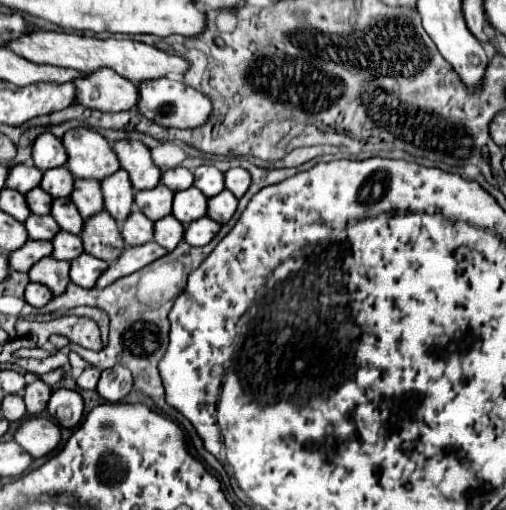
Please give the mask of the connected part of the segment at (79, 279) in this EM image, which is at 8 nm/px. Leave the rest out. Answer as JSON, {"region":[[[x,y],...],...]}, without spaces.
{"region":[[[82,254],[80,258],[72,260],[72,270],[70,270],[70,278],[74,284],[82,286],[82,288],[94,288],[100,274],[108,268],[108,264],[104,260],[98,260],[90,254]]]}

